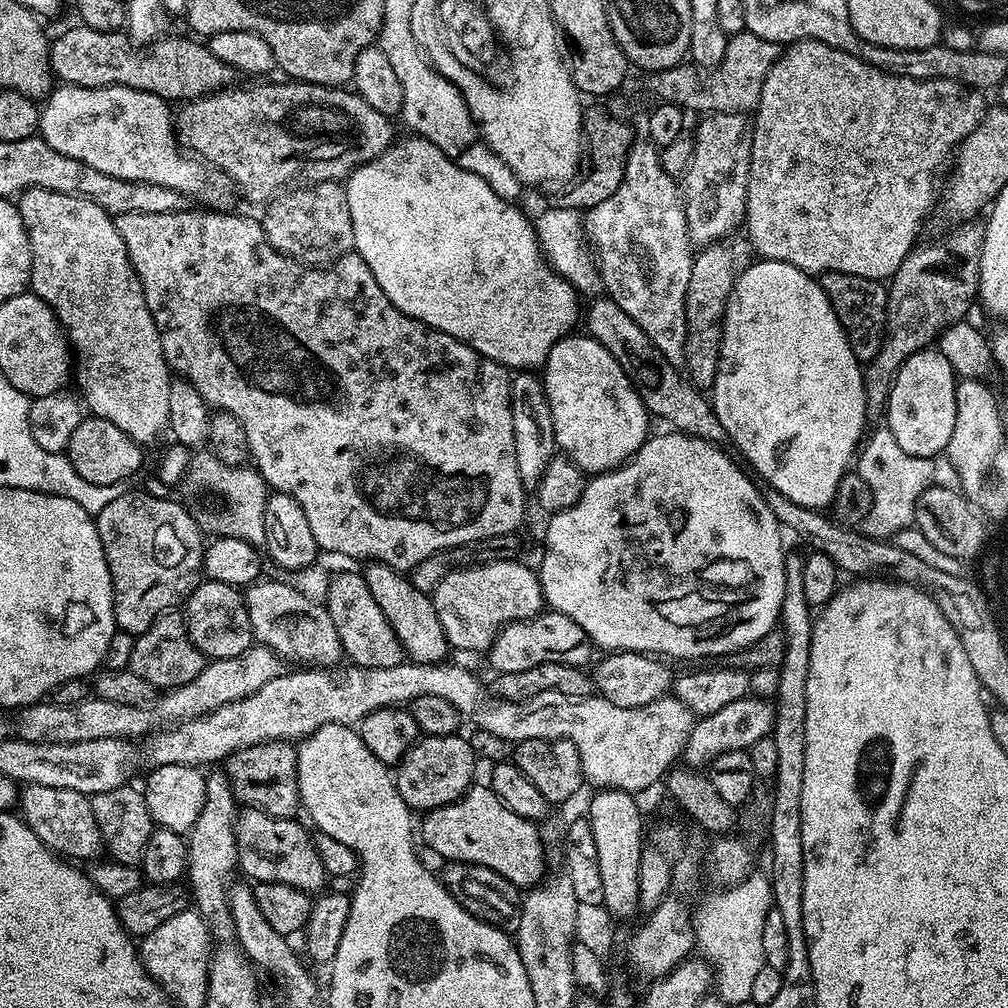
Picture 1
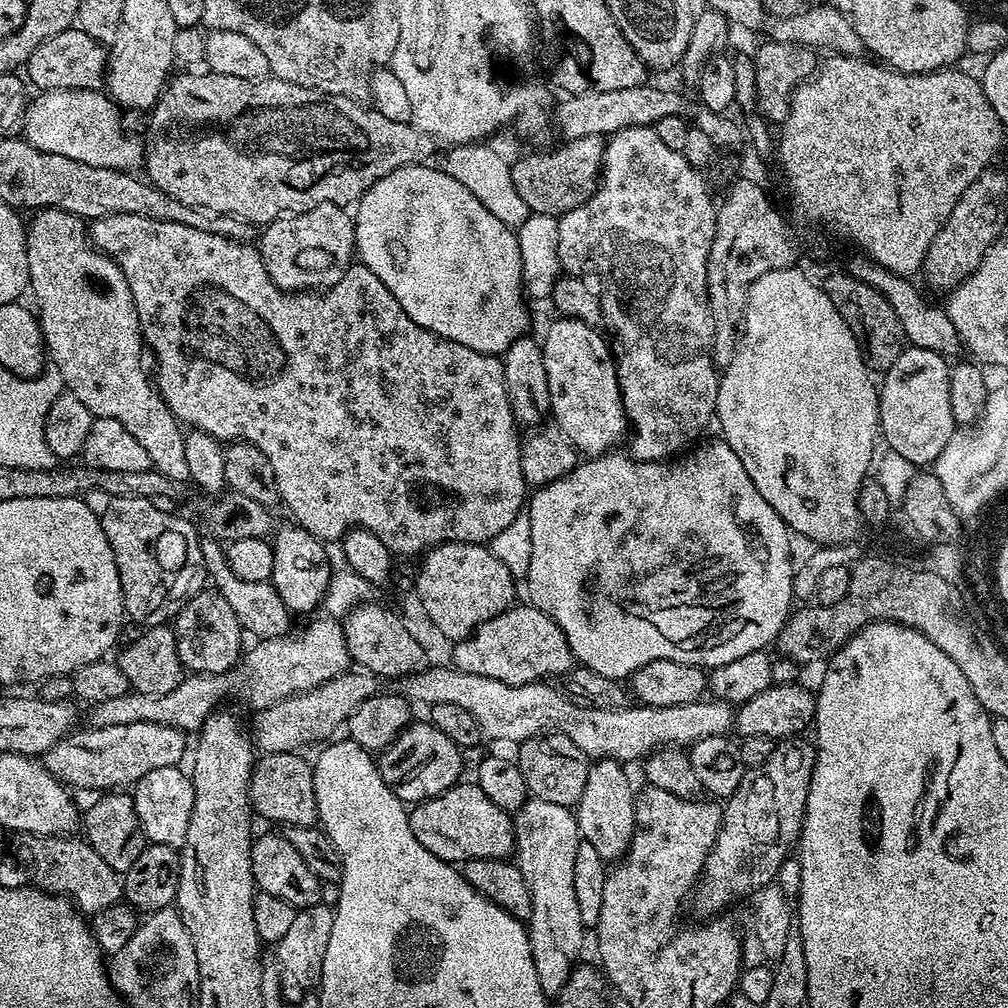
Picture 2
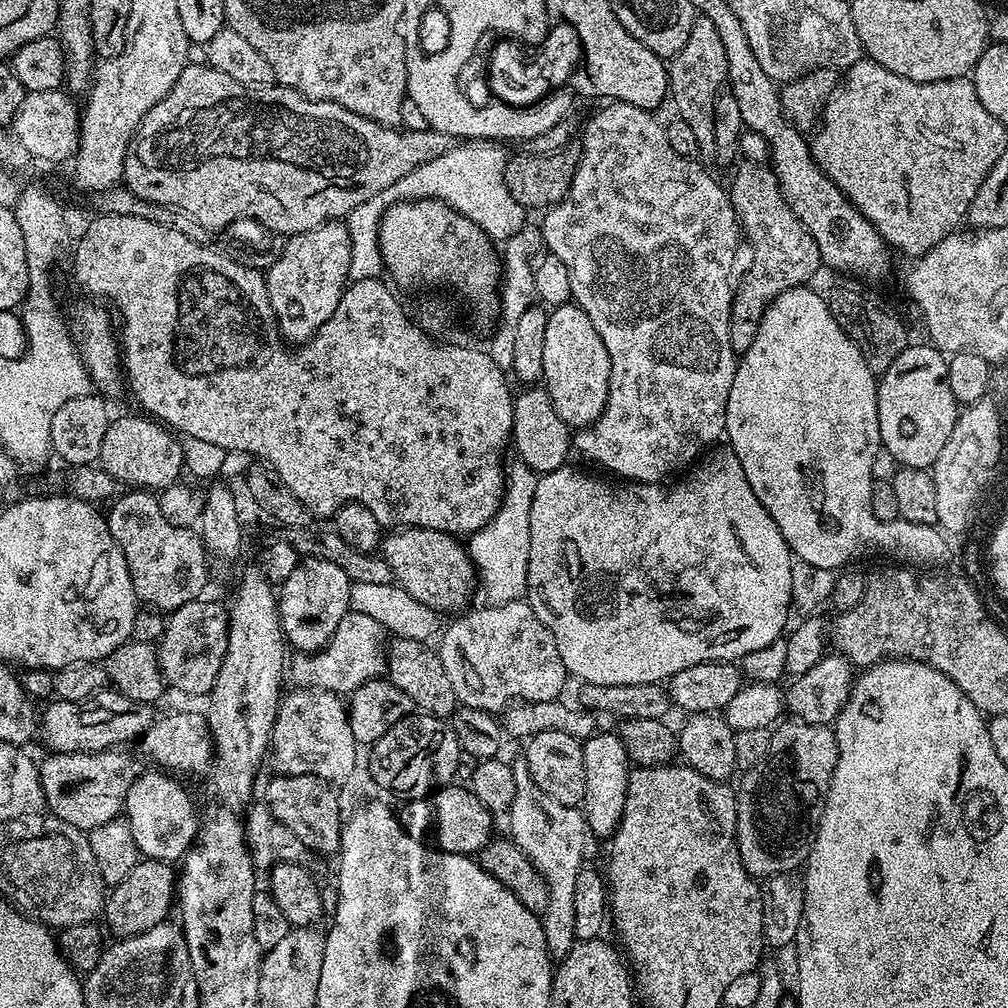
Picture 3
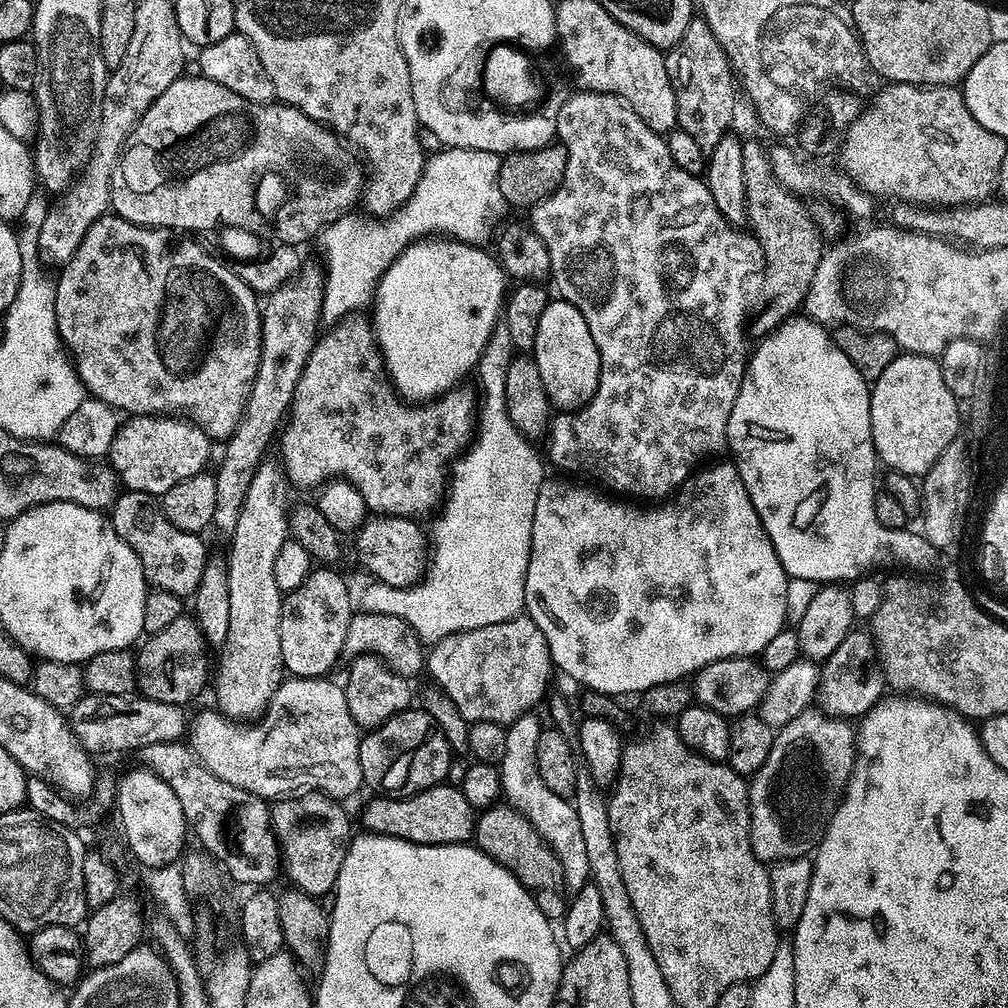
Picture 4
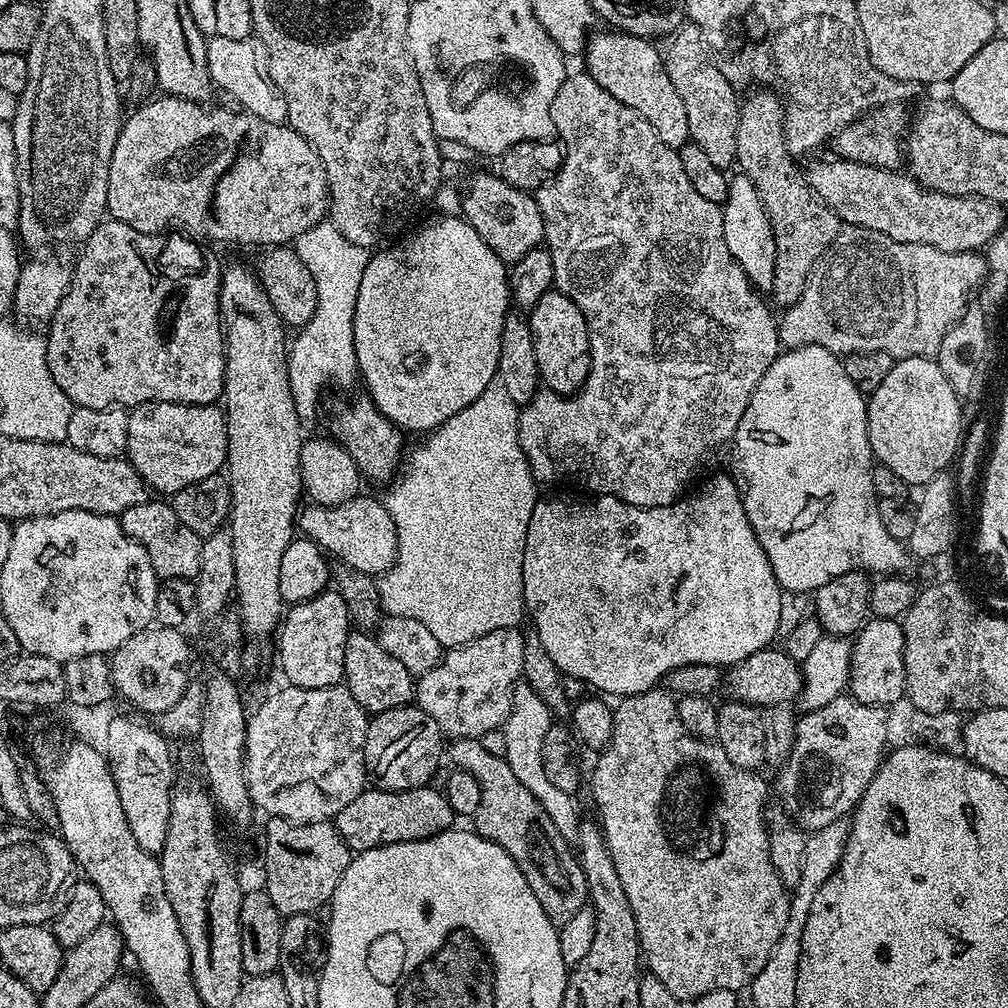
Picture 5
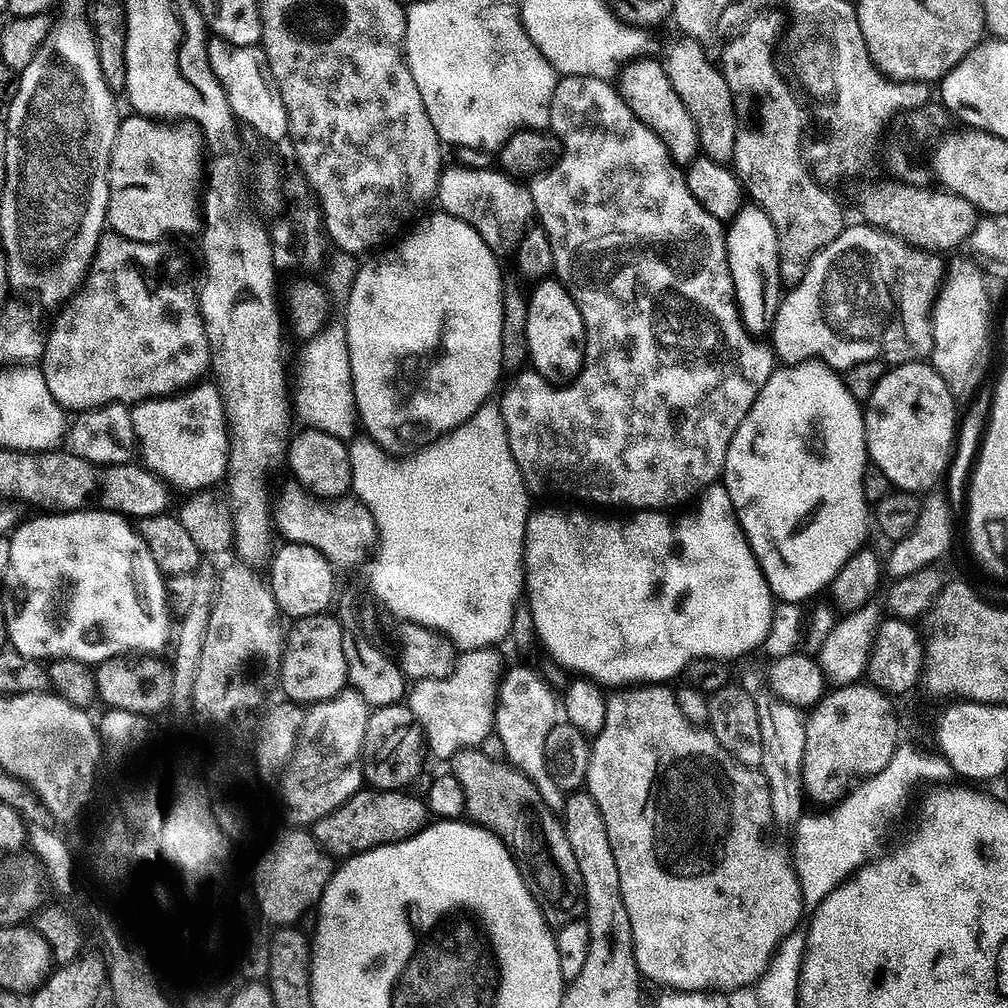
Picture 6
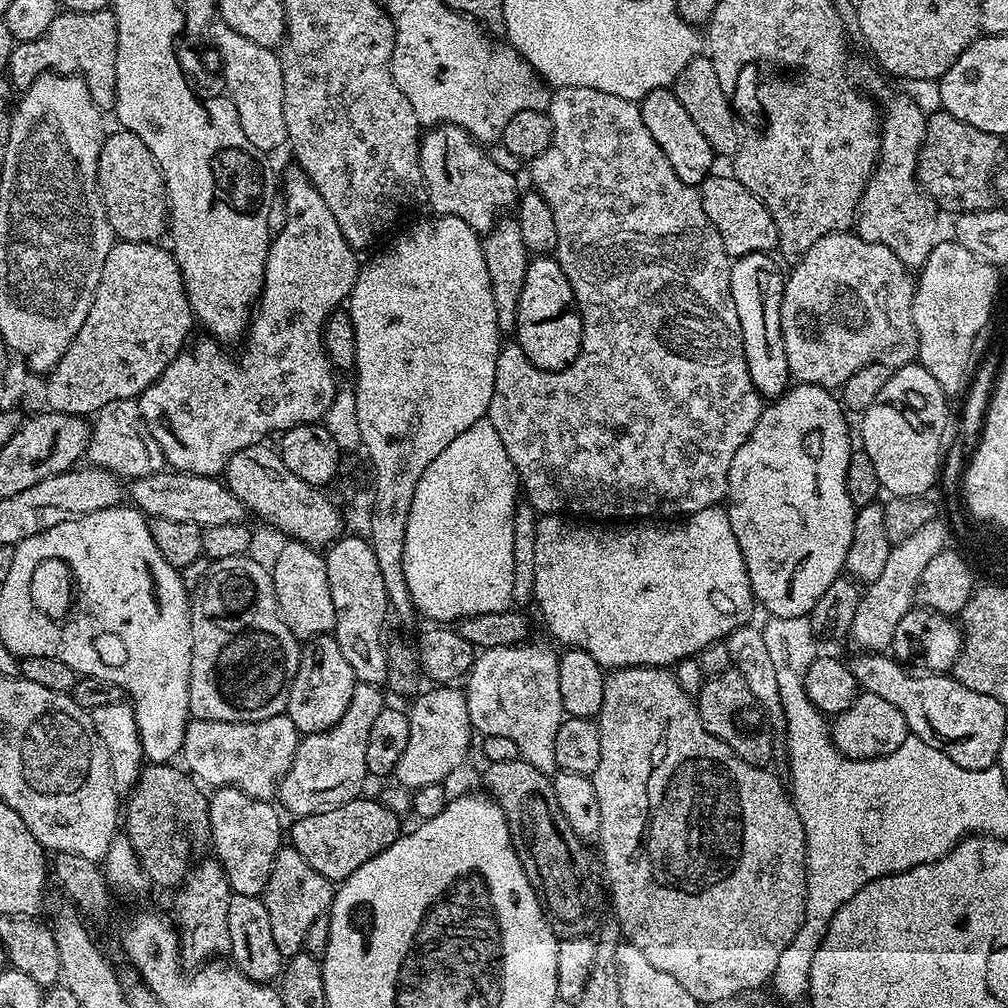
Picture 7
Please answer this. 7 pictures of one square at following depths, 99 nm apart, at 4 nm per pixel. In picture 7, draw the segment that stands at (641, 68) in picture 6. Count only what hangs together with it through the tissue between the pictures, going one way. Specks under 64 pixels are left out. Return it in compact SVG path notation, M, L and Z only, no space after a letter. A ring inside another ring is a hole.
M671 87L659 88L646 94L639 101L639 105L642 122L646 122L646 130L650 130L650 135L654 142L658 142L662 154L666 154L666 162L670 162L674 174L678 174L682 182L699 186L713 171L714 153L710 142L706 142L702 135L702 130L694 126L694 118L690 118L690 114L686 114L686 109L682 107L682 102L678 102L675 91Z

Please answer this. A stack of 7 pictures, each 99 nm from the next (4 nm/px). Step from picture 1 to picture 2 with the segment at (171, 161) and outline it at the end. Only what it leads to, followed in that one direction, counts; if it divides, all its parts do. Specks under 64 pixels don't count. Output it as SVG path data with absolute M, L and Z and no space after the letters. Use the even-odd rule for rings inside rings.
M59 88L53 92L41 91L40 96L31 101L26 116L26 126L23 135L38 150L46 150L50 154L62 154L66 158L74 158L74 162L86 162L86 166L99 168L119 168L121 170L136 170L143 165L146 155L145 145L136 136L124 133L124 124L120 121L121 109L111 96L100 90L91 88Z

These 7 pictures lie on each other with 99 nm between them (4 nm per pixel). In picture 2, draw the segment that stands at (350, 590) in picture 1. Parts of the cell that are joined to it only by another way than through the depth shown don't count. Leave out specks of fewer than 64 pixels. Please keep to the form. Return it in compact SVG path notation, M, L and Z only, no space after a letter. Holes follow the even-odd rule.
M376 602L357 604L343 617L342 623L351 663L377 678L383 676L403 678L421 671L426 664L423 646L416 641L415 634L404 625L404 620L398 613L378 605Z

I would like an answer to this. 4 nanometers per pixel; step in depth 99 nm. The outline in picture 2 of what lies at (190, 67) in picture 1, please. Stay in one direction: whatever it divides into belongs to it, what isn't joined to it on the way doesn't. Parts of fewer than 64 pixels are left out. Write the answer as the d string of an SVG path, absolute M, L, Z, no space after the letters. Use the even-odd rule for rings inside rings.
M79 26L62 30L62 34L54 34L30 54L26 65L26 80L33 89L53 92L59 88L91 88L99 89L106 80L109 49L98 43L90 34L86 34Z

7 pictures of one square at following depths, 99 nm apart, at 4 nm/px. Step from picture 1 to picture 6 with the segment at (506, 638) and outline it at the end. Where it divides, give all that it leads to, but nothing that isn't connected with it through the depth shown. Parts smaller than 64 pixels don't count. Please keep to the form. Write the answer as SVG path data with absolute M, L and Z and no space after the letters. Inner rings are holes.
M495 647L479 648L469 652L460 652L456 657L454 670L446 678L426 678L415 681L406 696L406 703L420 724L424 742L429 753L432 752L444 762L451 761L456 752L464 748L475 748L480 745L486 734L494 731L494 707L498 679L502 674L500 656Z

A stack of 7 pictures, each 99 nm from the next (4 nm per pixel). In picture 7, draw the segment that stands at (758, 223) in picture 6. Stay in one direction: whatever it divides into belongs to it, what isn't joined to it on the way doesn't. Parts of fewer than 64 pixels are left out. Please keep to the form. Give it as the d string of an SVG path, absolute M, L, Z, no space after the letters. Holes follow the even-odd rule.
M755 252L735 257L731 261L730 294L734 298L734 310L738 310L738 322L742 326L742 342L746 362L750 370L752 386L764 398L775 398L790 387L790 373L786 346L782 342L780 311L784 293L785 273L767 252Z

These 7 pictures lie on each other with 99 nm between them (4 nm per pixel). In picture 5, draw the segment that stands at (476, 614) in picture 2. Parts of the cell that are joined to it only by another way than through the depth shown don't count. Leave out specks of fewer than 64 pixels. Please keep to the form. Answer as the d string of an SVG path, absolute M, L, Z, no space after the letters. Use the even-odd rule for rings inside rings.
M361 494L350 502L333 508L312 504L298 516L298 528L307 539L324 549L329 557L341 560L354 570L362 570L367 576L381 577L396 562L396 527L388 509L379 499Z

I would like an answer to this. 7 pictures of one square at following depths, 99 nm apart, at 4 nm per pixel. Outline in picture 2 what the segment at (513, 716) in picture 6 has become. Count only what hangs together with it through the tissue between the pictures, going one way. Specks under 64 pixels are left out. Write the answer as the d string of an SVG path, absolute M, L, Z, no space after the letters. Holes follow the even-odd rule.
M529 798L515 812L514 827L514 863L522 870L532 899L532 913L526 921L530 954L534 958L534 970L538 970L541 990L545 997L554 998L562 986L566 986L584 948L586 925L578 914L578 901L574 899L574 854L578 854L580 831L573 809L535 798Z

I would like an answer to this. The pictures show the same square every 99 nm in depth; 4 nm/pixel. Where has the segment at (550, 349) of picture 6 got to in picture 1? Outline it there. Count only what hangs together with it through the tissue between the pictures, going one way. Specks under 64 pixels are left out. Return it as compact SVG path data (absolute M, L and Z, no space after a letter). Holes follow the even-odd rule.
M587 334L562 336L552 347L542 365L544 393L550 404L550 418L554 422L554 438L557 449L573 460L585 474L610 472L625 464L649 439L648 420L650 413L636 392L632 379L610 358L606 350L593 336Z

